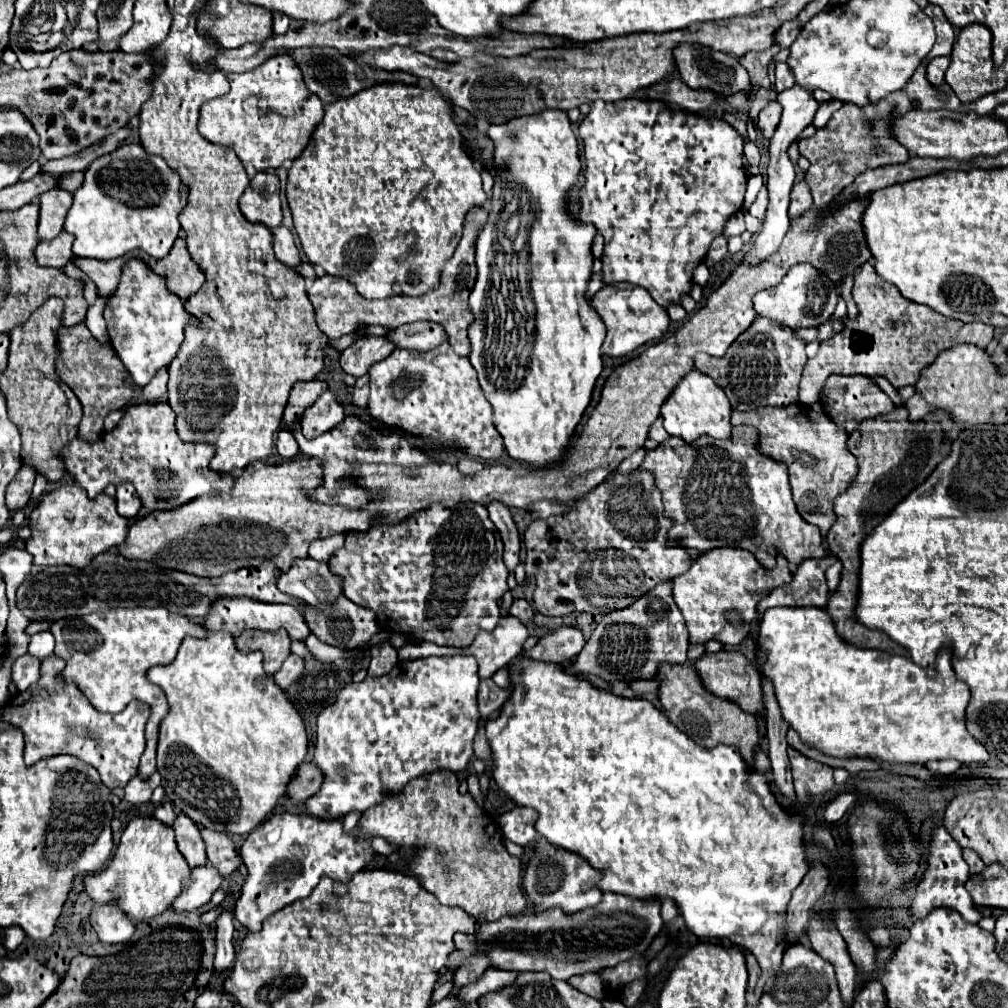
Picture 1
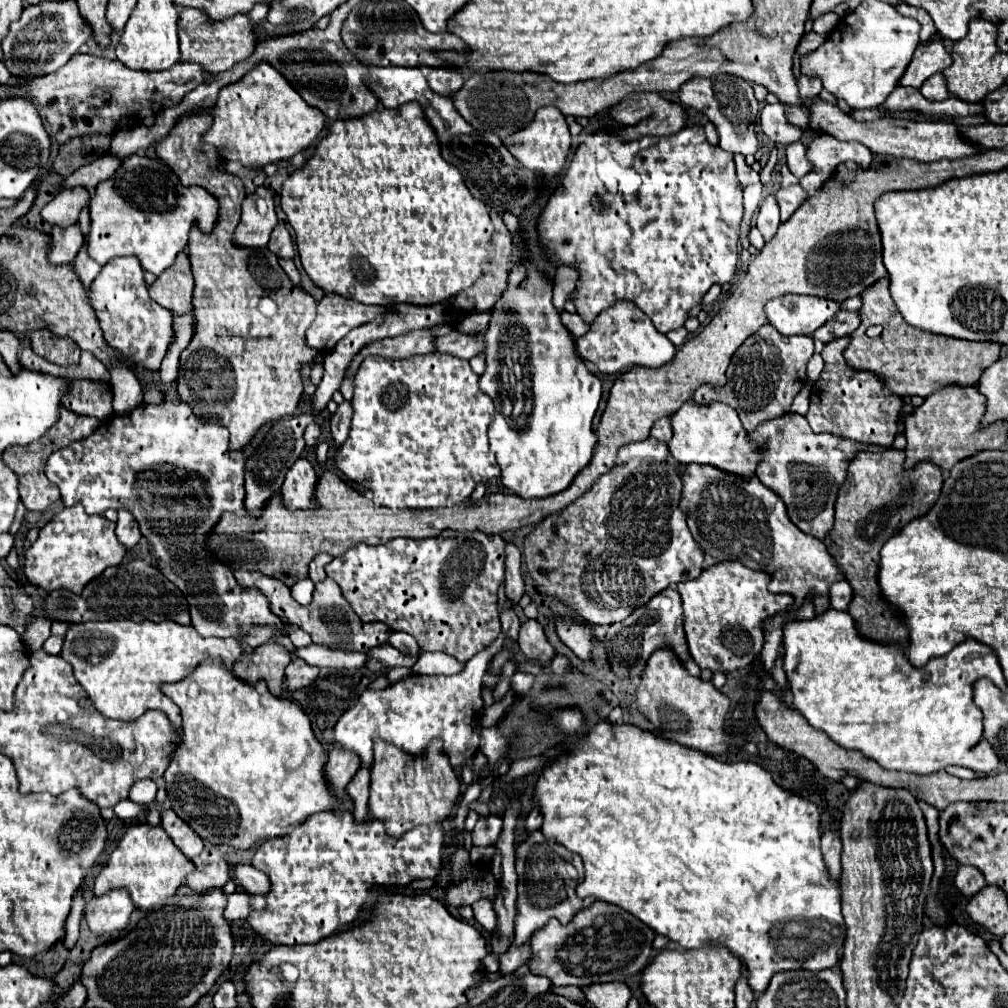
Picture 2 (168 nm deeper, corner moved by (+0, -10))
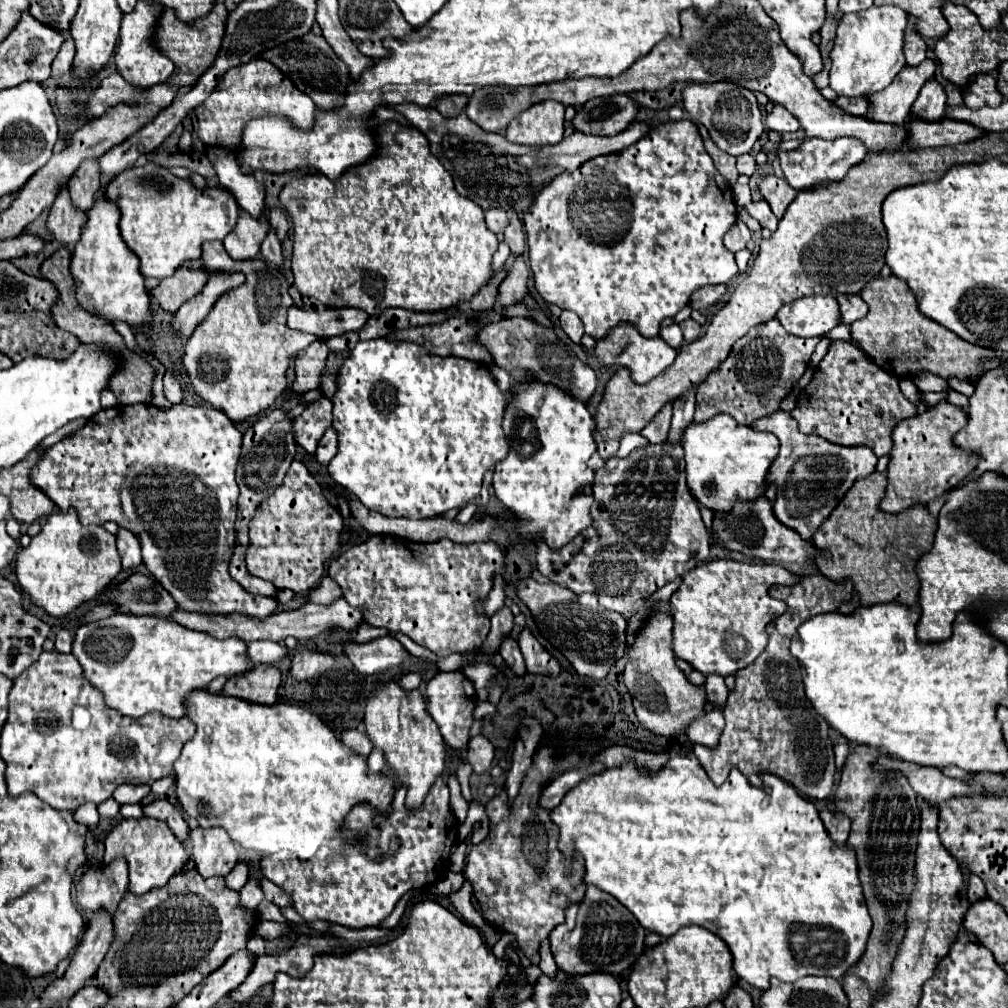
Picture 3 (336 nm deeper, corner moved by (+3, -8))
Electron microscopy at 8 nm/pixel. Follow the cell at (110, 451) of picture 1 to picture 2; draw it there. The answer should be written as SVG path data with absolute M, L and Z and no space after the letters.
M165 402L165 404L141 404L137 406L133 412L127 412L127 414L113 414L111 418L107 418L105 422L109 424L103 424L99 426L91 436L83 438L83 440L77 440L57 452L53 452L45 464L45 476L61 490L61 498L65 502L65 506L73 506L75 502L81 502L85 506L85 512L89 514L103 514L107 508L127 508L135 520L139 522L139 528L141 528L141 534L149 540L149 554L153 558L153 566L157 566L187 598L189 602L189 612L191 612L191 624L193 628L201 634L201 636L233 636L235 640L243 640L245 634L249 634L251 630L259 628L259 626L271 626L275 630L273 634L273 640L279 640L285 632L287 632L287 626L285 622L281 622L279 616L273 616L273 612L269 612L269 602L265 600L265 596L261 596L261 592L257 592L255 588L239 588L239 584L235 582L235 576L233 572L225 566L225 564L219 564L215 558L211 558L211 554L207 554L205 550L205 536L207 532L211 532L213 524L217 524L217 520L221 518L221 512L237 512L243 508L245 504L245 488L243 488L243 482L245 482L245 456L243 452L229 452L229 432L219 424L219 422L201 422L187 404L183 402Z

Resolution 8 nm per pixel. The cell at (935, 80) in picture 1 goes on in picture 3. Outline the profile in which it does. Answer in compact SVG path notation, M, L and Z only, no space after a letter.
M930 80L922 86L910 114L918 114L918 120L942 120L946 116L946 92L936 82Z

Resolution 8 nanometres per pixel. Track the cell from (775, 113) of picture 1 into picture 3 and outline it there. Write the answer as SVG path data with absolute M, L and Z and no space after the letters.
M774 106L772 112L766 116L766 124L770 130L776 130L780 134L786 134L786 132L796 132L800 128L798 120L784 108L784 106Z

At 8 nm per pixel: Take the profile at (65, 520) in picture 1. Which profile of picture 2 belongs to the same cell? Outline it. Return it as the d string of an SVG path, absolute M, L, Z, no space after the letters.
M75 504L63 508L39 530L39 538L25 552L23 572L31 584L41 586L43 590L67 588L79 594L83 586L97 578L105 568L119 566L125 554L125 546L115 536L115 522L101 514L91 516L81 508L81 504Z

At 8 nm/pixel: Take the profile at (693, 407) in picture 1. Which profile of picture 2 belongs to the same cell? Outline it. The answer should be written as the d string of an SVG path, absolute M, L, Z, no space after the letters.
M687 400L671 416L671 428L673 428L673 438L669 442L669 450L677 462L711 464L743 478L749 478L755 474L755 466L759 462L759 454L755 454L757 444L747 438L747 432L741 426L737 412L727 404L713 402L707 406L701 406L695 400Z

